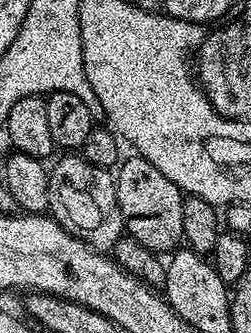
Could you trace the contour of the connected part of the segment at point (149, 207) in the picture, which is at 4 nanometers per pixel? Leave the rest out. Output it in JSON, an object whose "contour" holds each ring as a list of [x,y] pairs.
{"contour":[[[137,154],[131,157],[131,160],[123,159],[116,172],[116,198],[122,211],[125,231],[136,238],[140,246],[148,246],[148,250],[159,254],[173,253],[184,240],[184,194],[176,185],[168,182],[168,178],[164,178],[164,174],[160,174],[152,162]]]}

